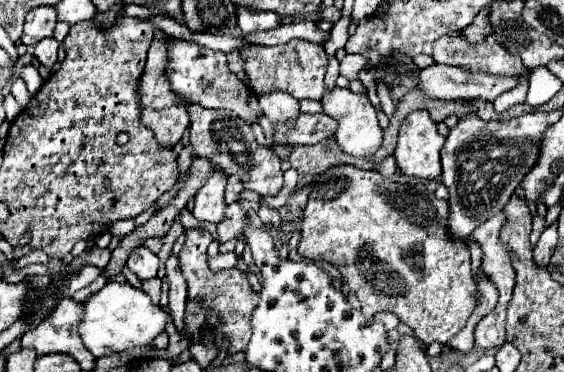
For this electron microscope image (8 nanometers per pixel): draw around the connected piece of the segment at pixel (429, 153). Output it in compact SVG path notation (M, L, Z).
M413 111L399 131L395 149L397 167L403 175L437 179L441 175L439 151L443 143L445 137L437 133L437 125L427 117L427 111Z

